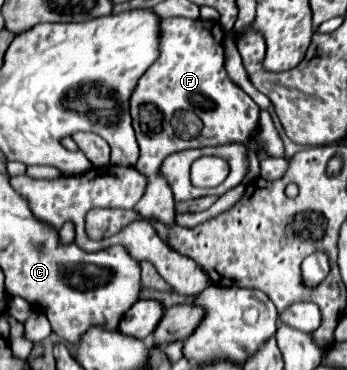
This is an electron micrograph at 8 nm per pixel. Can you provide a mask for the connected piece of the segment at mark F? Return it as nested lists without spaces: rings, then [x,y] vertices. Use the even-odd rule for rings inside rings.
[[[165,18],[161,22],[161,56],[157,62],[141,76],[137,82],[137,88],[131,96],[131,118],[133,128],[137,134],[137,142],[141,148],[141,156],[137,162],[137,172],[141,172],[145,178],[153,180],[159,176],[159,164],[175,152],[187,150],[187,148],[203,148],[203,146],[219,146],[219,144],[249,144],[249,140],[257,138],[259,128],[259,108],[237,88],[229,76],[225,76],[223,68],[223,38],[225,32],[217,22],[211,20],[189,20],[189,18]],[[193,112],[201,120],[201,128],[197,132],[189,132],[189,126],[177,124],[173,126],[175,114],[187,114]],[[187,128],[185,134],[179,130]]]

